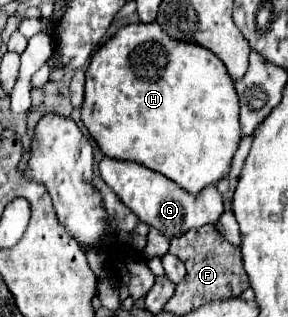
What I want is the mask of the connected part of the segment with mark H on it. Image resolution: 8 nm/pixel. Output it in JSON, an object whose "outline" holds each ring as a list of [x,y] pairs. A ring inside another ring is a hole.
{"outline":[[[136,23],[136,25],[126,25],[126,27],[118,29],[116,35],[112,39],[108,39],[92,55],[92,61],[90,61],[88,71],[86,71],[86,93],[84,93],[84,105],[82,105],[82,121],[84,121],[86,129],[90,131],[90,135],[96,139],[100,151],[112,159],[138,161],[140,165],[146,165],[152,171],[166,175],[168,179],[172,179],[176,185],[180,185],[190,195],[198,195],[198,191],[202,191],[208,185],[216,185],[220,179],[224,179],[230,173],[232,157],[234,157],[238,143],[240,143],[240,137],[242,137],[238,113],[240,113],[240,101],[238,101],[238,95],[234,91],[234,83],[232,83],[230,75],[226,73],[224,63],[212,51],[206,51],[204,47],[198,47],[194,43],[176,41],[176,39],[168,37],[156,23],[148,23],[148,25]]]}

